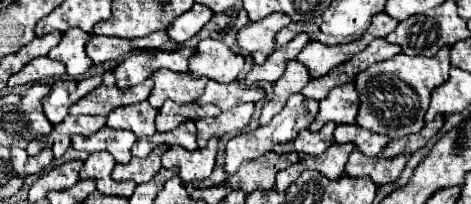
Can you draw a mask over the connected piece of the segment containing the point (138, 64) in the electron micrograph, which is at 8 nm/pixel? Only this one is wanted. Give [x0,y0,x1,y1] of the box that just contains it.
[116,49,194,89]

